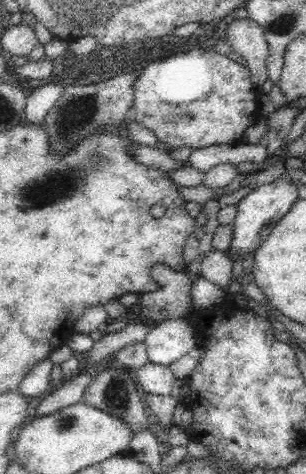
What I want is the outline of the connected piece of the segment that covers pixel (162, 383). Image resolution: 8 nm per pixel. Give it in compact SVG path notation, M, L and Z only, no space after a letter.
M151 361L145 363L141 368L133 370L134 378L149 394L157 394L169 397L176 380L168 366L153 364Z

